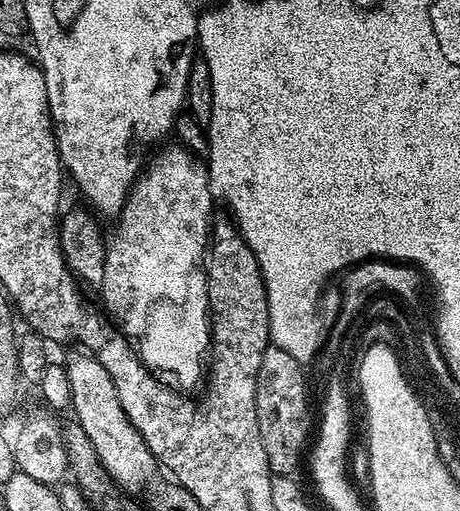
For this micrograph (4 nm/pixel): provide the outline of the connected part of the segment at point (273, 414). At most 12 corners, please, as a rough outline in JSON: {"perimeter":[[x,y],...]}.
{"perimeter":[[268,345],[255,403],[272,475],[291,476],[309,439],[307,378]]}

